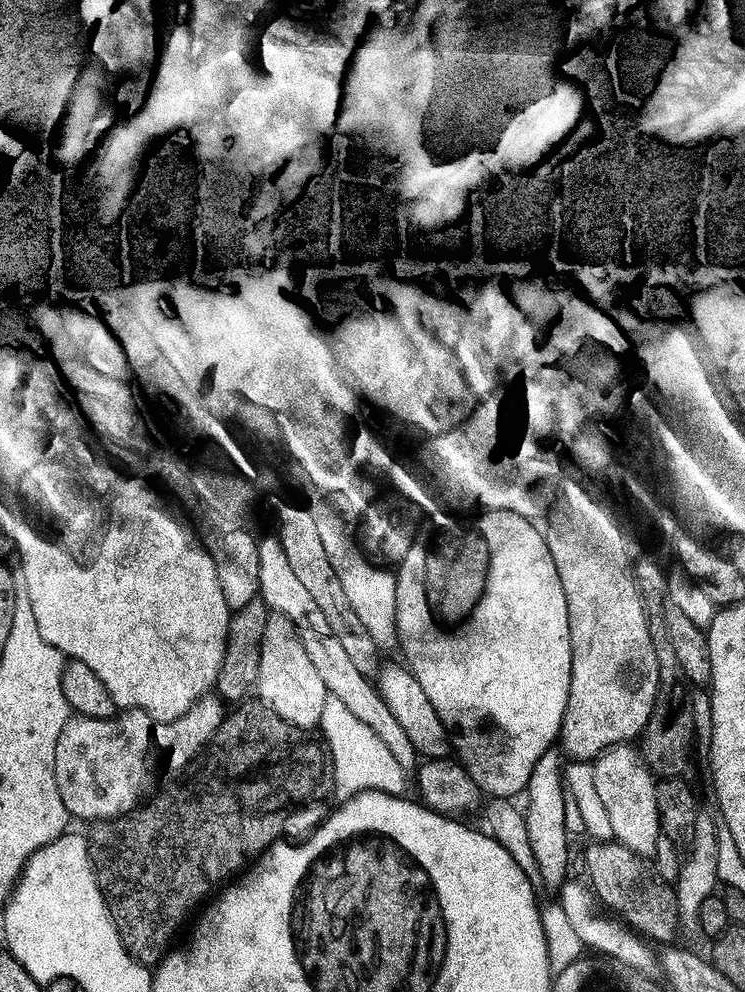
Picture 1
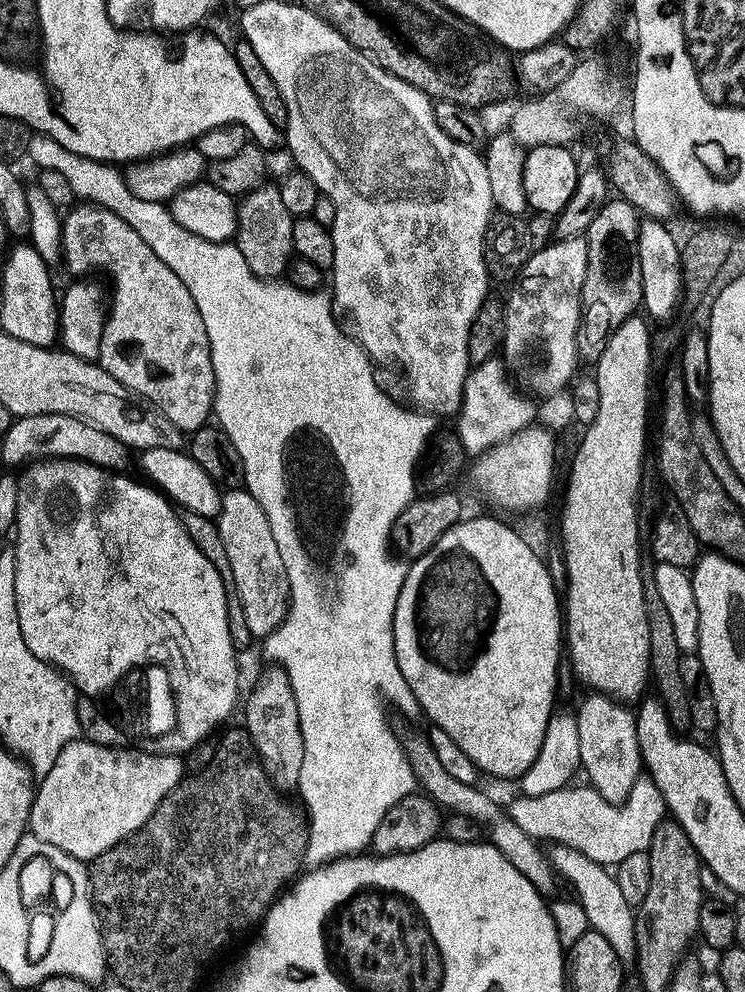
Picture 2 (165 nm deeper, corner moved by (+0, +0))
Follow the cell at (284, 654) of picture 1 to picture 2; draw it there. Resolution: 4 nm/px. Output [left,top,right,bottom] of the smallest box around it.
[244,670,303,794]

